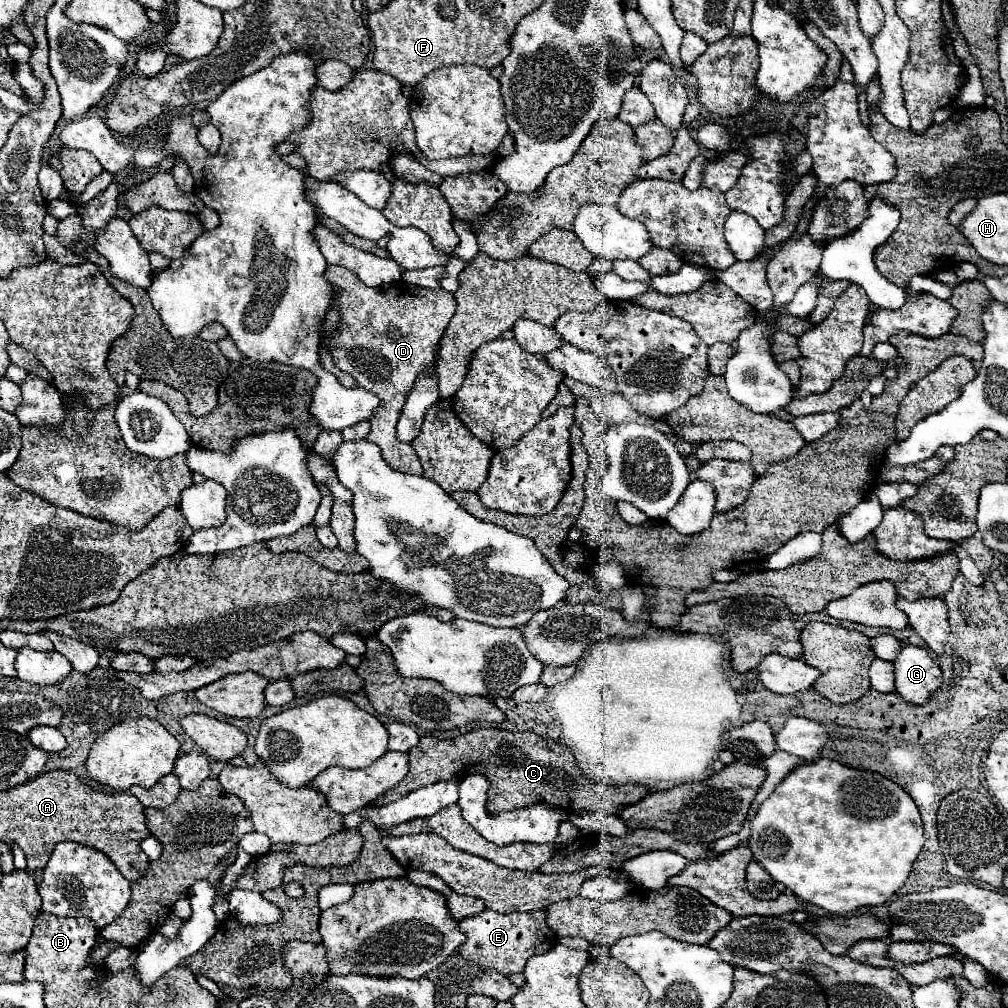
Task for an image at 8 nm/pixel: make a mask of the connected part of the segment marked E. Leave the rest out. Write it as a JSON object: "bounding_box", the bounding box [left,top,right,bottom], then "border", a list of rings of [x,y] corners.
{"bounding_box":[458,909,556,975],"border":[[[484,909],[474,917],[462,919],[460,929],[466,933],[464,945],[458,949],[460,957],[472,967],[494,969],[502,975],[522,973],[530,957],[546,953],[556,945],[556,935],[546,923],[544,909],[530,913],[508,913],[508,915]]]}

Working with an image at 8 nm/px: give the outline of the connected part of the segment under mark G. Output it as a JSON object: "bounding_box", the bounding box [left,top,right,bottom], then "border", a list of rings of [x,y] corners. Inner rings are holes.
{"bounding_box":[894,645,942,705],"border":[[[904,645],[894,659],[894,683],[904,701],[922,705],[942,685],[942,671],[926,649]]]}

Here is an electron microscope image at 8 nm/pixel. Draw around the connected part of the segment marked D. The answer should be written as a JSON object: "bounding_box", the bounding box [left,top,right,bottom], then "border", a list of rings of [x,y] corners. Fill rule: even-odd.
{"bounding_box":[324,265,456,475],"border":[[[330,265],[324,277],[340,291],[338,307],[342,307],[342,321],[336,335],[330,339],[334,363],[342,371],[350,373],[358,387],[364,387],[382,399],[382,405],[370,421],[372,431],[366,439],[382,449],[384,459],[396,471],[422,475],[416,451],[396,437],[396,421],[412,383],[424,369],[428,369],[430,359],[434,359],[436,343],[456,311],[454,295],[444,289],[410,287],[410,283],[402,281],[394,285],[366,287],[350,269],[338,265]]]}

